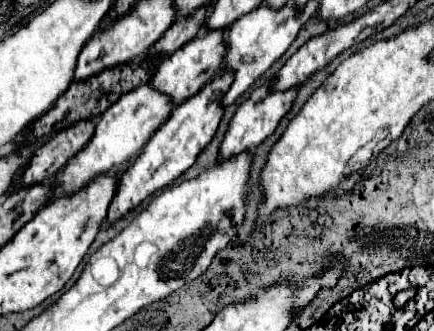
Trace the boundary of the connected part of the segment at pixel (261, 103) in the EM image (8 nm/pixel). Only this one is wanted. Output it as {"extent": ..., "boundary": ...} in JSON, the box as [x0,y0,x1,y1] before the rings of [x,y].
{"extent":[220,78,298,158],"boundary":[[[272,78],[264,86],[256,88],[252,92],[252,96],[238,106],[234,118],[230,120],[230,126],[228,126],[228,132],[224,136],[224,142],[220,146],[220,158],[230,158],[230,156],[236,156],[236,154],[240,154],[244,150],[260,146],[276,130],[280,120],[290,112],[292,104],[294,104],[294,100],[298,96],[298,86],[286,90],[286,92],[274,92],[270,88],[270,84],[272,84]]]}

